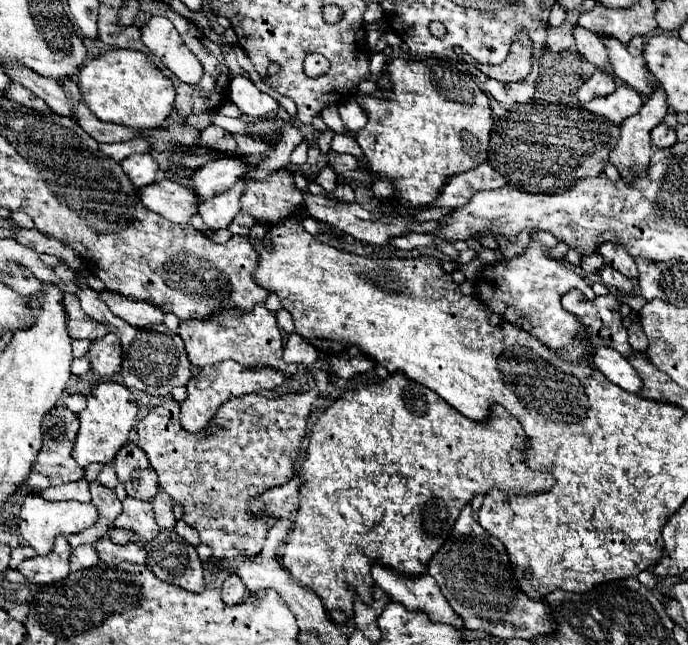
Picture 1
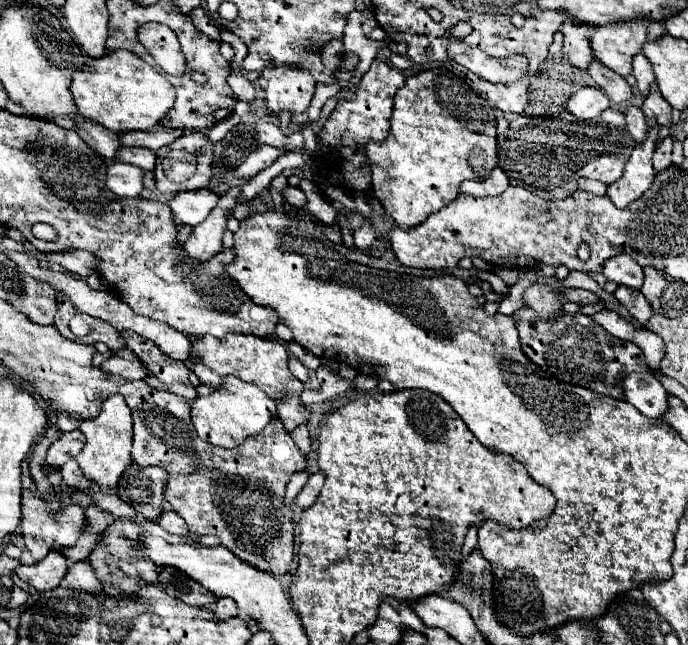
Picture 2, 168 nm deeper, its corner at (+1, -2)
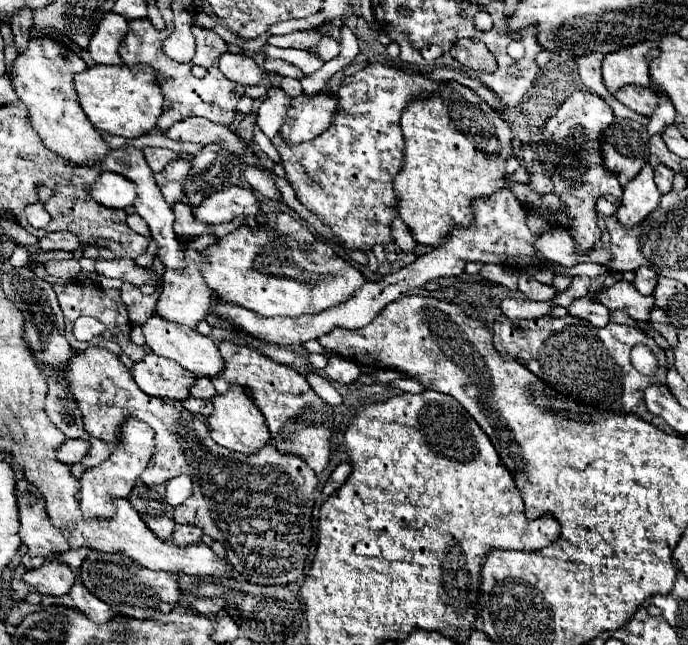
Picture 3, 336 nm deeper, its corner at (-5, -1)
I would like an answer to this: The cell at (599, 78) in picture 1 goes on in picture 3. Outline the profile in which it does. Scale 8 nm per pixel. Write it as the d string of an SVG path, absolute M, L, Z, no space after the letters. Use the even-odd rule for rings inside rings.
M578 90L558 108L558 112L546 122L544 130L540 132L540 140L546 144L546 148L554 146L560 158L568 158L566 164L558 160L554 162L556 170L552 172L550 180L554 184L554 194L564 202L562 212L568 216L566 230L576 242L576 252L594 250L596 242L602 236L602 230L598 228L596 200L604 194L612 194L618 200L622 198L622 186L618 178L604 166L602 160L600 138L612 122L614 122L612 108L602 98L598 98L598 94L592 94L588 90Z

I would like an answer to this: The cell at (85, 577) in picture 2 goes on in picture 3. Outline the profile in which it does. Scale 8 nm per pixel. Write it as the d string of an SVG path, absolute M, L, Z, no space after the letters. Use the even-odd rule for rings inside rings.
M76 582L68 594L74 602L74 608L80 610L82 614L86 614L90 620L94 622L110 622L116 614L112 612L112 608L104 602L100 602L96 596L92 596L84 586L82 582Z

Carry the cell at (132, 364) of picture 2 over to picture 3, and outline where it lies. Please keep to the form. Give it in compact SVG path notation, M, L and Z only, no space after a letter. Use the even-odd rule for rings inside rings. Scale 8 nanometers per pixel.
M156 354L144 356L142 362L134 364L132 376L142 392L156 398L186 400L188 386L196 380L186 374L176 362L160 358Z

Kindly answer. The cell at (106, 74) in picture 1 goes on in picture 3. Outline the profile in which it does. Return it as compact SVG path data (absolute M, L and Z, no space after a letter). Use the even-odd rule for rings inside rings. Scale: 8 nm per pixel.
M96 64L92 68L86 68L84 72L74 76L74 88L78 94L78 104L82 106L86 118L92 122L92 126L100 132L124 136L124 138L138 138L142 134L148 134L154 130L160 114L162 114L162 92L158 90L158 82L154 82L154 76L150 74L148 66L102 66Z

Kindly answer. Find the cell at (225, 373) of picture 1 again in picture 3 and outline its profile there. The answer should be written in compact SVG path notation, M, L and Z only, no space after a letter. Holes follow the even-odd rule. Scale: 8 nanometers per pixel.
M230 386L226 394L214 396L212 404L214 404L214 414L208 418L208 426L210 426L210 436L216 444L246 456L266 446L266 442L270 440L266 420L262 418L262 412L254 406L254 402L250 402L250 396L246 394L246 390L242 390L240 386Z

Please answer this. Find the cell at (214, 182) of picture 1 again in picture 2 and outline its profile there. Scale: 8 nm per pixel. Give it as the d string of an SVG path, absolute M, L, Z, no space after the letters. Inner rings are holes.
M262 145L262 147L258 147L256 151L252 151L252 153L246 157L246 161L244 161L242 165L238 165L236 169L232 169L230 173L232 173L234 177L238 177L238 179L252 179L258 171L270 167L270 165L276 161L276 157L280 157L282 153L284 153L284 151L276 151L276 147Z

